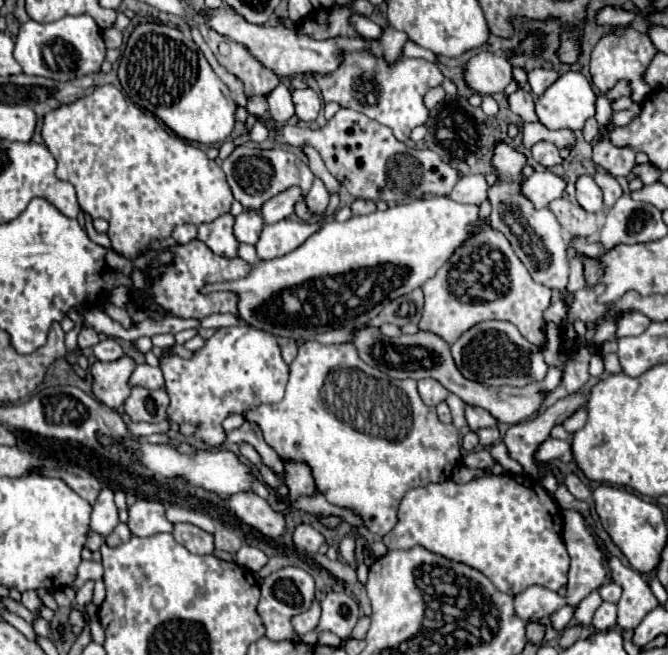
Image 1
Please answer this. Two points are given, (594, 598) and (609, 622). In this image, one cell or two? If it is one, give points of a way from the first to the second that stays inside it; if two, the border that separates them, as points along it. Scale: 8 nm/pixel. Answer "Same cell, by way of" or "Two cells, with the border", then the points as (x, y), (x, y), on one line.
Two cells, with the border (590, 628), (594, 614), (596, 613), (596, 610), (602, 605), (603, 601)

